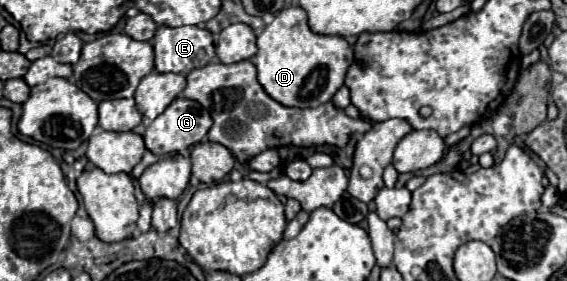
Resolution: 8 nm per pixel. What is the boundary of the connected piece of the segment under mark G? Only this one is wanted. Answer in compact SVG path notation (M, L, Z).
M178 97L168 105L168 111L164 111L164 115L158 115L144 133L144 143L148 147L148 151L152 151L154 155L164 155L164 153L180 153L184 149L188 149L194 143L200 143L208 129L212 127L212 117L210 113L192 99L184 99Z

